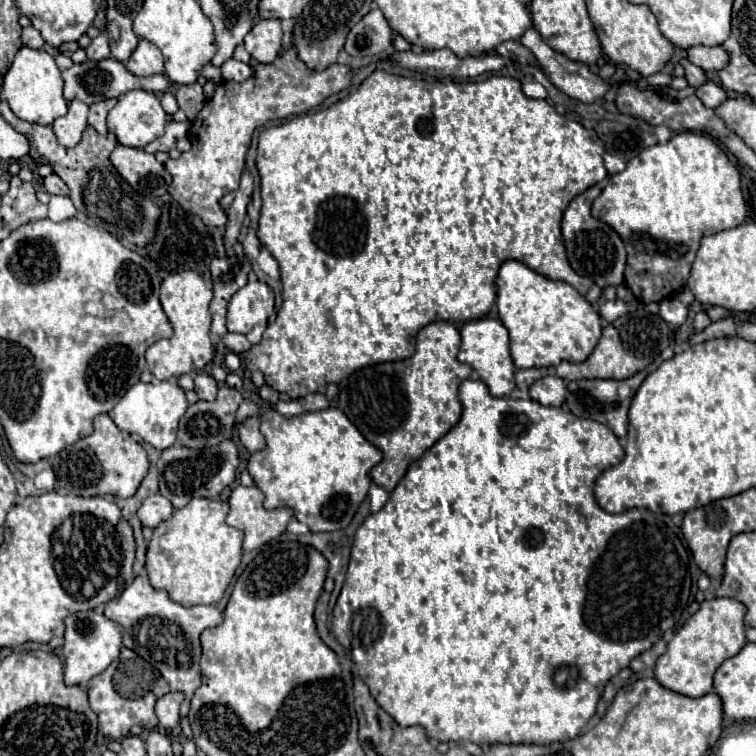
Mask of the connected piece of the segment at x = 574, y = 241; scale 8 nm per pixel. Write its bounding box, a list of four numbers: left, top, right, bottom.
[562,185,626,289]

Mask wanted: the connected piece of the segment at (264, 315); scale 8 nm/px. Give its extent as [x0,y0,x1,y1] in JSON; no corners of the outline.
[226,281,275,333]

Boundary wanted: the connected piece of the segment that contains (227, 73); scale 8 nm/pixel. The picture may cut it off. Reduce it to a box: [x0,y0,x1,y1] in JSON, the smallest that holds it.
[220,59,252,81]

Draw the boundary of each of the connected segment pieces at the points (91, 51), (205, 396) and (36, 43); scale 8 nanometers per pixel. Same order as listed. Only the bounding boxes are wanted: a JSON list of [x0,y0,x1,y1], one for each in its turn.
[[86,35,110,61],[194,373,218,401],[22,25,44,49]]

